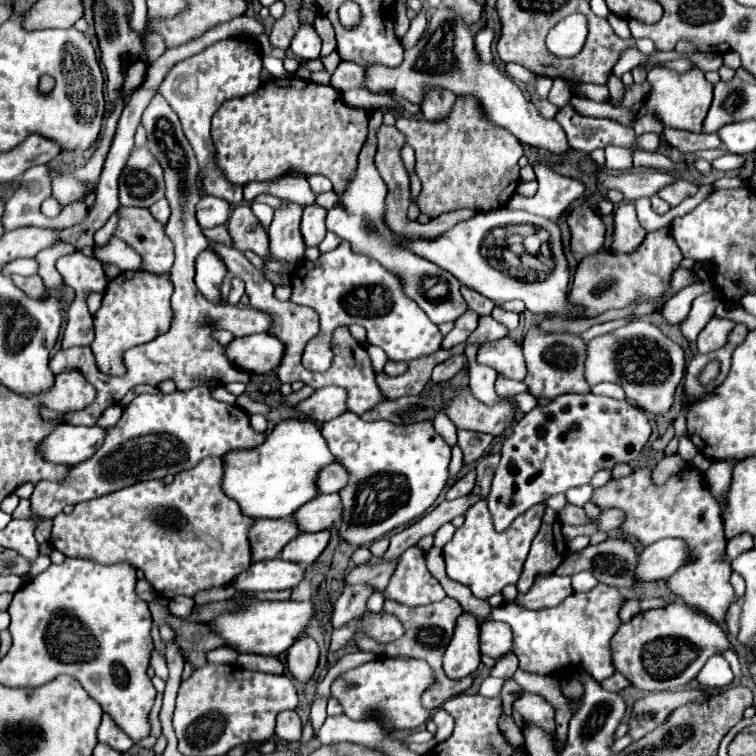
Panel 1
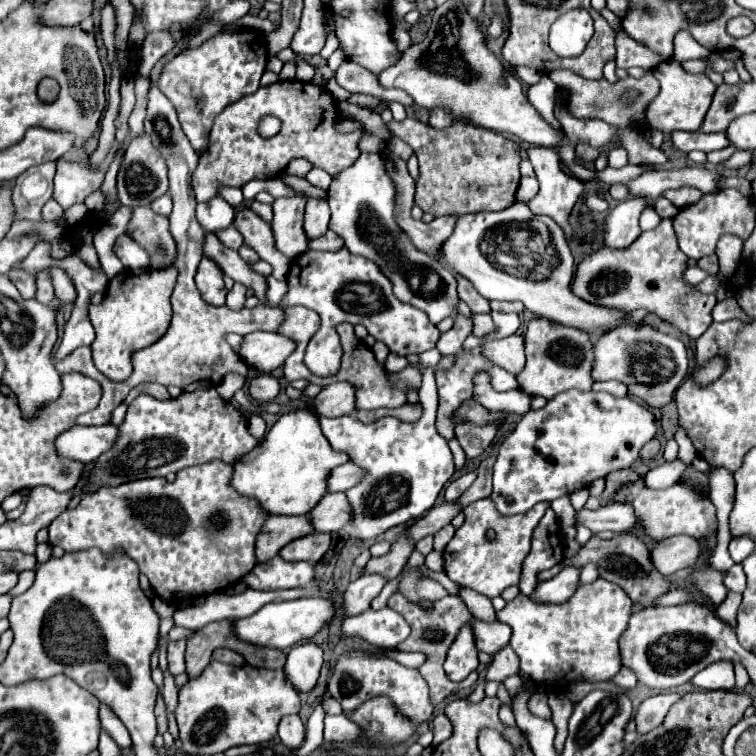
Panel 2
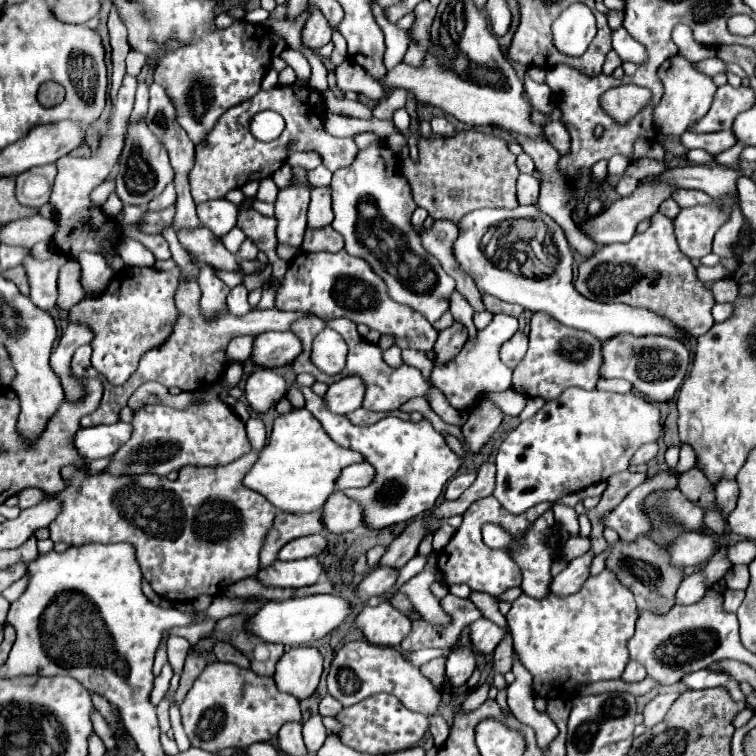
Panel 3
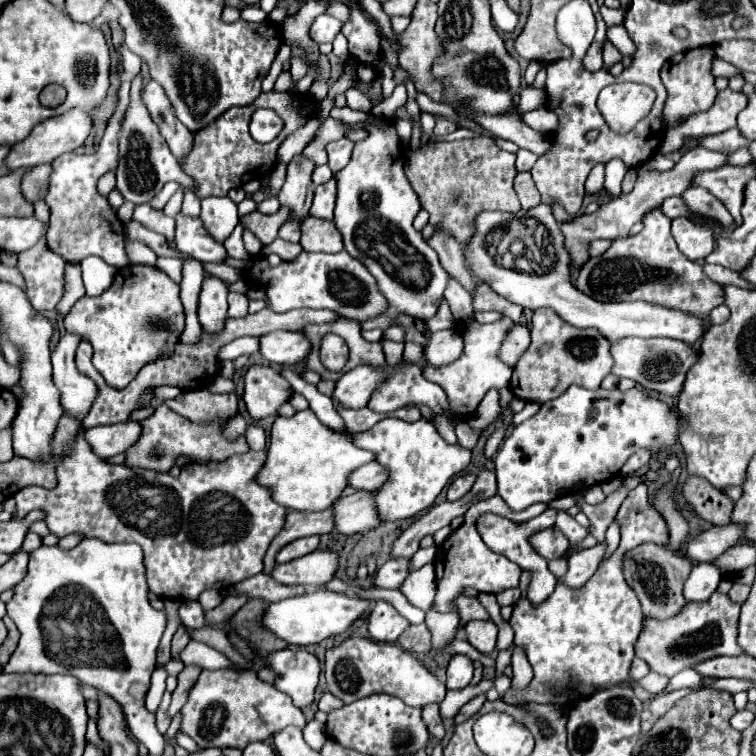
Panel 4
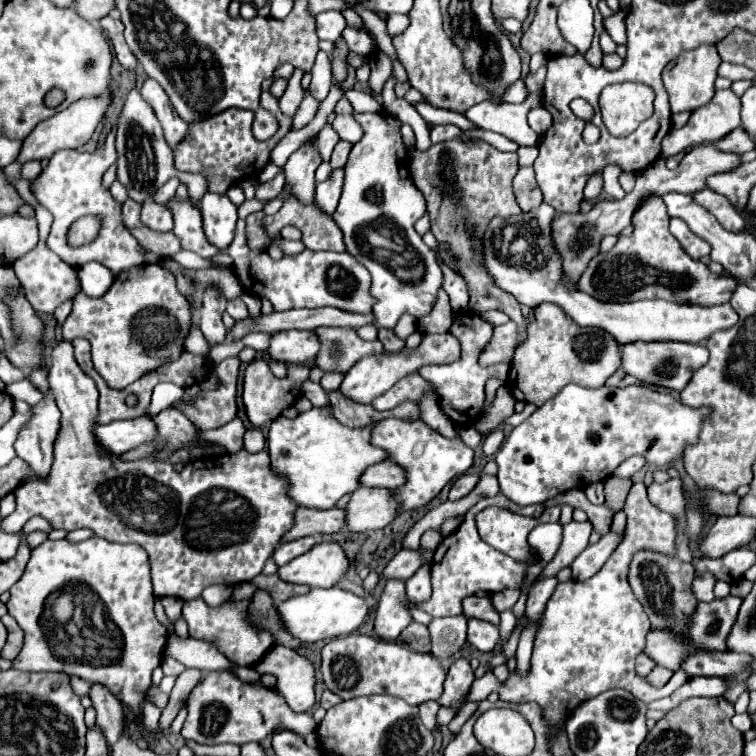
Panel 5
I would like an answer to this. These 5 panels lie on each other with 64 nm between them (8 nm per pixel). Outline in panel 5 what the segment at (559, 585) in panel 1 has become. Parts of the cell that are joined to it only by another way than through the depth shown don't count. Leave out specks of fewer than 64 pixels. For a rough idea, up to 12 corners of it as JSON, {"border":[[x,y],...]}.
{"border":[[608,530],[570,566],[572,578],[586,580],[604,566],[624,534]]}

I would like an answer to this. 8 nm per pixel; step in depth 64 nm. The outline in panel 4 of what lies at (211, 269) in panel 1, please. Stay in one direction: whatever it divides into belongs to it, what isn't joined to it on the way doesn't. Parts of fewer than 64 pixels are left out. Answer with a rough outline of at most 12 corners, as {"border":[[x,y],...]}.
{"border":[[204,280],[198,318],[204,332],[224,330],[228,286]]}

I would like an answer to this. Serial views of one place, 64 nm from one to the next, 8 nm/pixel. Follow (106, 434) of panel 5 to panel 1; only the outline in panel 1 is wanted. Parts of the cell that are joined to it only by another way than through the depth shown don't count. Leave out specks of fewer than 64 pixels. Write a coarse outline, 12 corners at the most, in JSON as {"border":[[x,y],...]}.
{"border":[[60,424],[40,454],[80,464],[104,442],[106,428]]}

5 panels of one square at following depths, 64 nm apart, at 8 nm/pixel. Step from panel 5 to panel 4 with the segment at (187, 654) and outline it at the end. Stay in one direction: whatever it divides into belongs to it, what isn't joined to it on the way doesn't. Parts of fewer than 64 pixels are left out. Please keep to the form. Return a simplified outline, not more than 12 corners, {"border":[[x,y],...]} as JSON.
{"border":[[190,640],[180,660],[208,670],[244,668],[212,646]]}

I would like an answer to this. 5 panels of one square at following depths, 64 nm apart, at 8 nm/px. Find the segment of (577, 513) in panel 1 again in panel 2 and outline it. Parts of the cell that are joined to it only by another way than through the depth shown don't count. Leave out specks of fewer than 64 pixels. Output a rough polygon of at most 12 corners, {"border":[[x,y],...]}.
{"border":[[628,502],[608,504],[594,512],[584,508],[578,524],[593,534],[622,534],[636,528]]}

